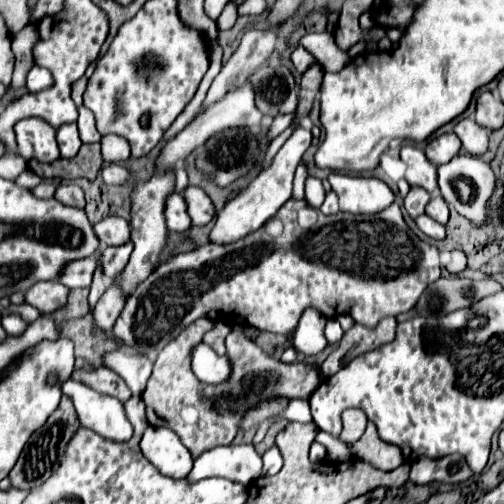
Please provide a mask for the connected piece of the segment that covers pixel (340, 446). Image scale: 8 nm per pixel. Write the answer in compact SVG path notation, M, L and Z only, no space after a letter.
M318 432L316 434L316 442L320 442L320 444L326 446L328 454L332 456L332 460L338 460L340 462L340 460L346 460L350 456L350 452L344 446L344 442L338 440L338 438L334 438L334 436L330 436L330 434L326 434L326 432Z

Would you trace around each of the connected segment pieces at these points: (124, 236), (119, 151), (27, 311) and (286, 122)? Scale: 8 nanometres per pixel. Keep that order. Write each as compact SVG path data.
M106 216L94 224L94 232L104 246L120 246L130 240L130 226L120 216Z
M108 134L102 138L100 144L102 144L102 156L106 162L120 164L120 162L126 162L130 158L130 144L122 136Z
M23 303L22 305L11 304L11 308L6 308L2 310L2 315L5 316L10 313L18 313L28 324L33 323L40 317L40 312L36 308L30 306L29 304Z
M294 112L292 114L284 114L284 116L278 116L278 118L274 118L274 122L272 122L272 128L270 128L270 138L276 138L282 130L286 130L288 126L290 126L290 122L294 120Z

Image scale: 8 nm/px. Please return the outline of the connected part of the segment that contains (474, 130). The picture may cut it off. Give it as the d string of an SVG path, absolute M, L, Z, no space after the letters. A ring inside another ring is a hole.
M464 118L454 126L454 132L458 134L458 138L462 140L462 148L468 154L480 156L488 150L488 138L490 138L490 130L478 126L472 118Z

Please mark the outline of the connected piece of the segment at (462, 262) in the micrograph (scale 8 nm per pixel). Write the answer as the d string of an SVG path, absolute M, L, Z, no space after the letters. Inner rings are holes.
M454 250L454 252L450 254L450 260L448 260L448 264L446 264L446 270L448 270L450 274L460 274L462 270L466 270L466 256L464 256L464 252Z

